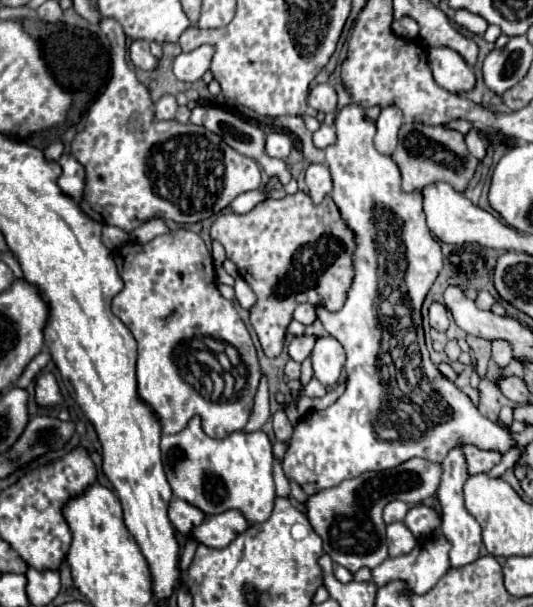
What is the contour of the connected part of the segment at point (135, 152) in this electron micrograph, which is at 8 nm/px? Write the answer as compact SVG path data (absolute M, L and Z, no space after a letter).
M102 19L100 29L106 33L112 47L112 79L106 91L92 103L86 115L86 127L72 141L72 155L86 171L86 187L80 199L82 211L104 225L116 225L124 231L134 231L144 221L160 217L172 219L182 225L192 225L202 219L208 219L210 213L220 213L230 205L238 195L260 187L260 169L254 159L240 155L236 149L226 145L220 135L178 121L160 121L154 117L152 99L148 89L136 79L134 71L126 63L126 35L114 19Z

